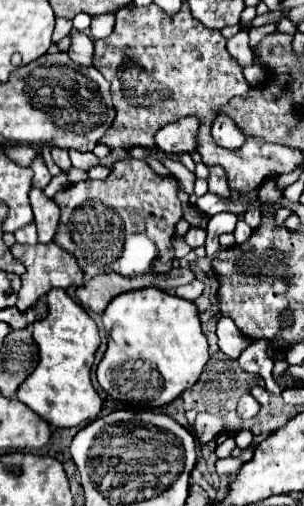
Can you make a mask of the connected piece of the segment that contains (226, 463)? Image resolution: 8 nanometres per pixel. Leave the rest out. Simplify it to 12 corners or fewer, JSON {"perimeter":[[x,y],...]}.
{"perimeter":[[253,448],[243,454],[215,462],[219,476],[235,474],[253,456]]}

